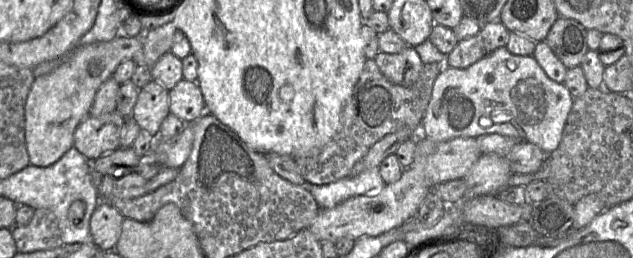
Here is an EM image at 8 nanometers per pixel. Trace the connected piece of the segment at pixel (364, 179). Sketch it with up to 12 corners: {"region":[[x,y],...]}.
{"region":[[375,167],[325,185],[302,186],[321,209],[354,196],[378,195],[386,184]]}

